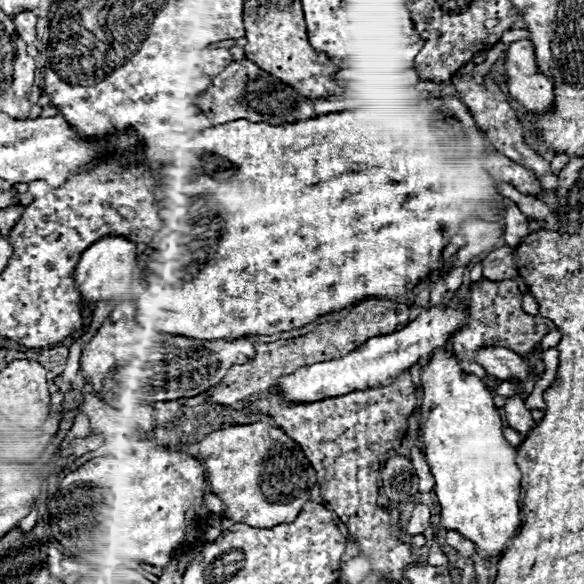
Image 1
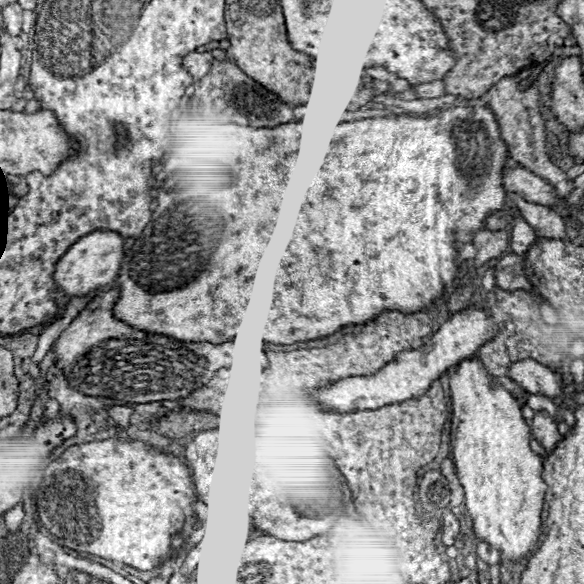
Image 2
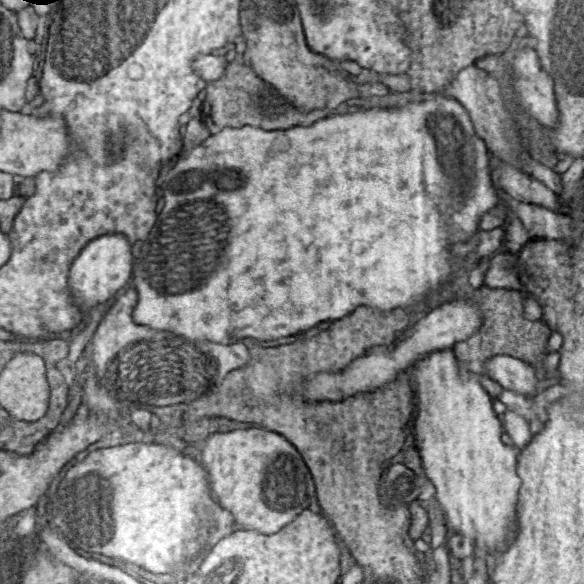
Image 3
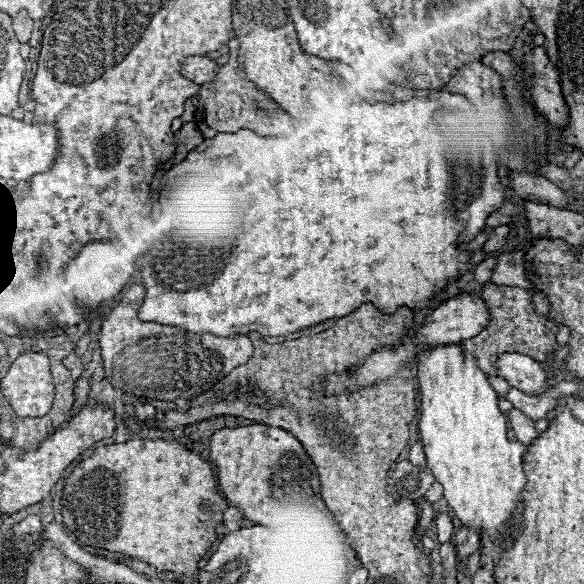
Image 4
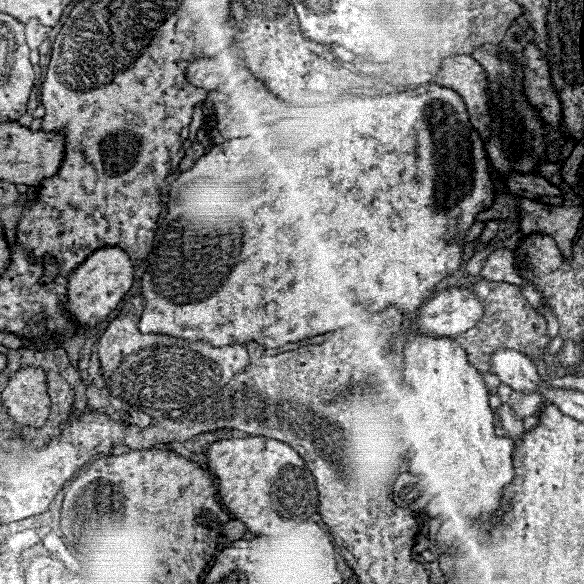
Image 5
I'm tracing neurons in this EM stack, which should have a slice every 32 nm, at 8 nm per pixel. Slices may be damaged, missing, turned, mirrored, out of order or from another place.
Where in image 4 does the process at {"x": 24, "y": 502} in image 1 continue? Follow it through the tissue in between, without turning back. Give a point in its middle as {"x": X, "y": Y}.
{"x": 23, "y": 479}

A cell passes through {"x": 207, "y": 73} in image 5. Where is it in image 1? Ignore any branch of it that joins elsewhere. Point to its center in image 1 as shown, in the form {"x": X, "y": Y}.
{"x": 214, "y": 60}

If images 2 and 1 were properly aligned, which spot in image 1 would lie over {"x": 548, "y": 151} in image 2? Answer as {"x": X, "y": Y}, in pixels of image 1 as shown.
{"x": 527, "y": 140}

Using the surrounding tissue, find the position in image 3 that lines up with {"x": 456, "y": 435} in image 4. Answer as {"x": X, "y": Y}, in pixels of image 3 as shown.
{"x": 450, "y": 438}

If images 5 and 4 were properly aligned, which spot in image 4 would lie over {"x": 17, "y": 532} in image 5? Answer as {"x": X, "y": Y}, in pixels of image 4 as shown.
{"x": 19, "y": 520}

